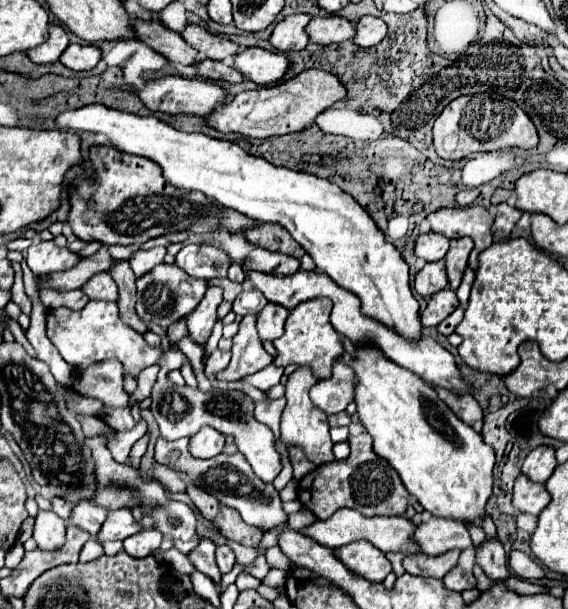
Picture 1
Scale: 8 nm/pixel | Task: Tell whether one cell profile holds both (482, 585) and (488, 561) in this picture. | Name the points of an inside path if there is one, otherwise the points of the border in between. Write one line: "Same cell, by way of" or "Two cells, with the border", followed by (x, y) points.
Two cells, with the border (477, 564), (483, 569), (485, 575), (494, 582)

